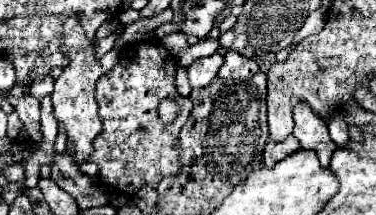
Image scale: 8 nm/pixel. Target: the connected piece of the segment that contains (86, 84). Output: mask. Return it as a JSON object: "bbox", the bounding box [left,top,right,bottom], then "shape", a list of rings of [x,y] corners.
{"bbox":[52,21,102,167],"shape":[[[64,21],[62,29],[62,45],[60,51],[70,59],[68,67],[62,69],[62,75],[56,79],[54,93],[52,93],[52,105],[54,105],[54,117],[58,127],[66,131],[66,139],[74,145],[72,161],[80,167],[80,163],[88,161],[90,155],[94,153],[92,139],[102,131],[102,123],[98,117],[98,105],[94,99],[94,89],[96,81],[102,75],[100,73],[100,63],[94,57],[94,43],[84,37],[84,29],[80,29],[78,21]]]}

